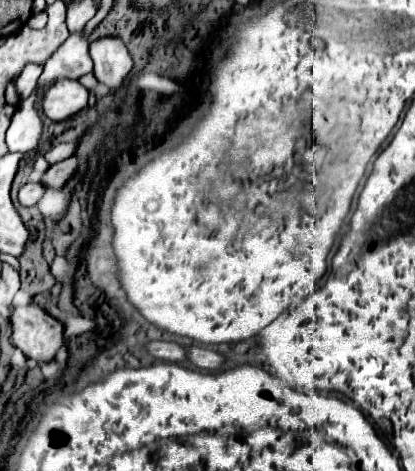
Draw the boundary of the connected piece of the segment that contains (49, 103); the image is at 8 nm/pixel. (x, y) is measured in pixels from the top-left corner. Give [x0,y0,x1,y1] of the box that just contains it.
[41,80,89,120]

